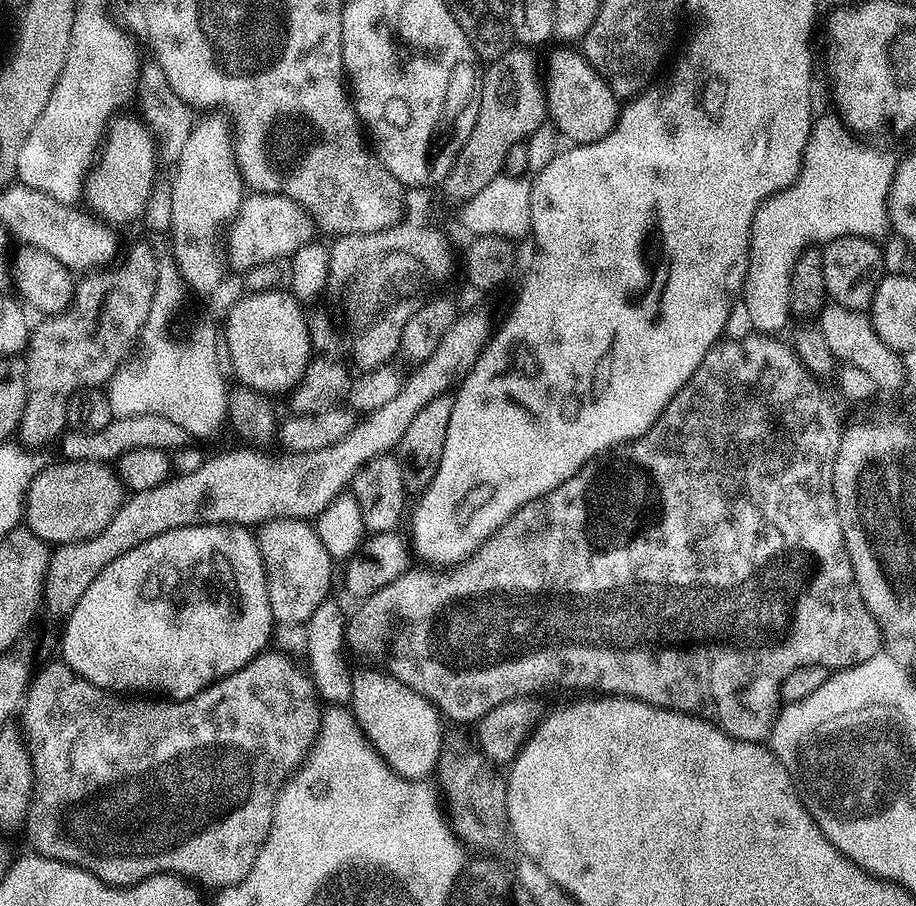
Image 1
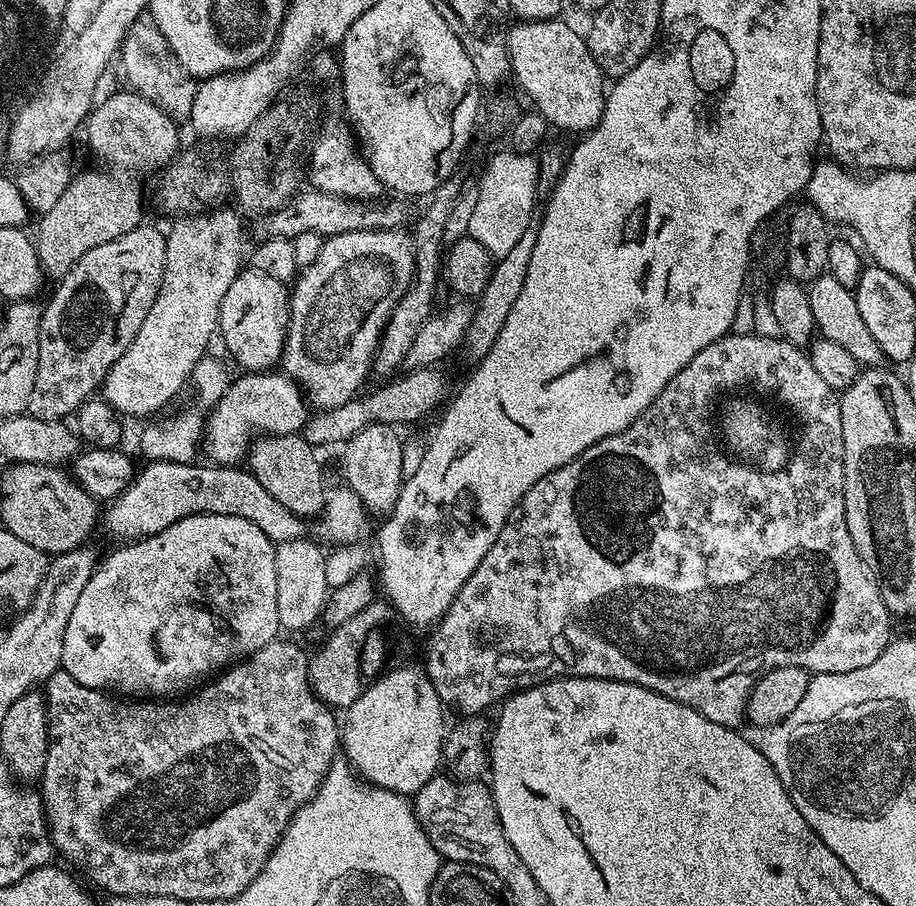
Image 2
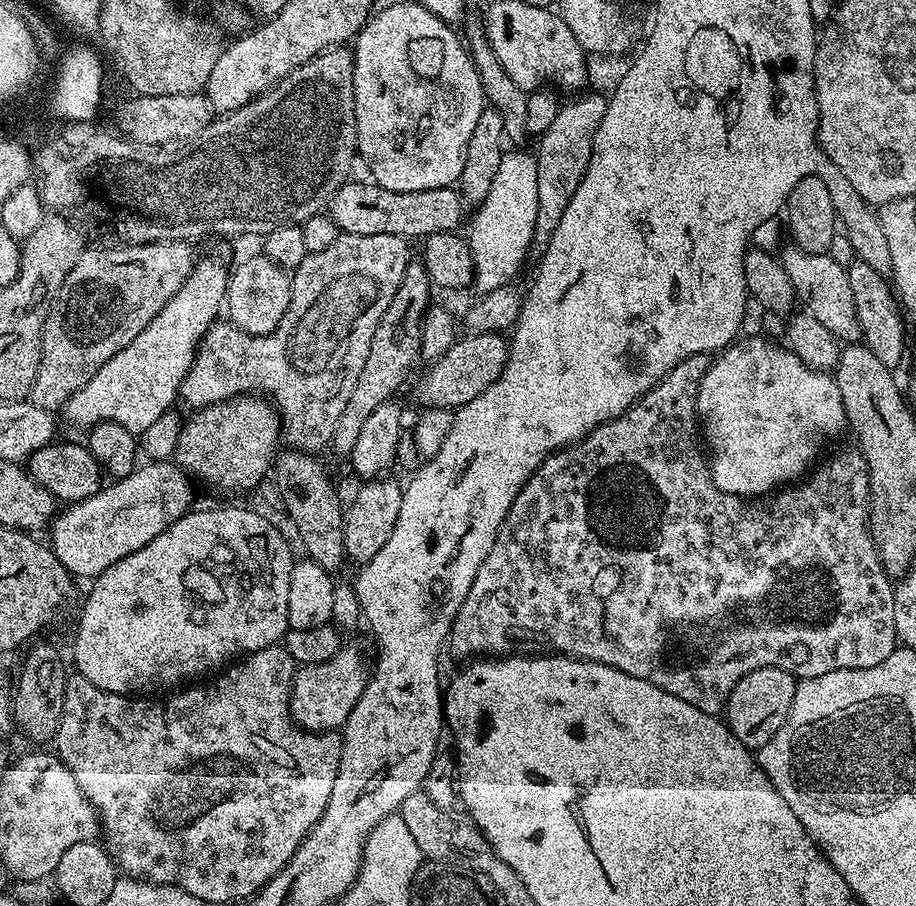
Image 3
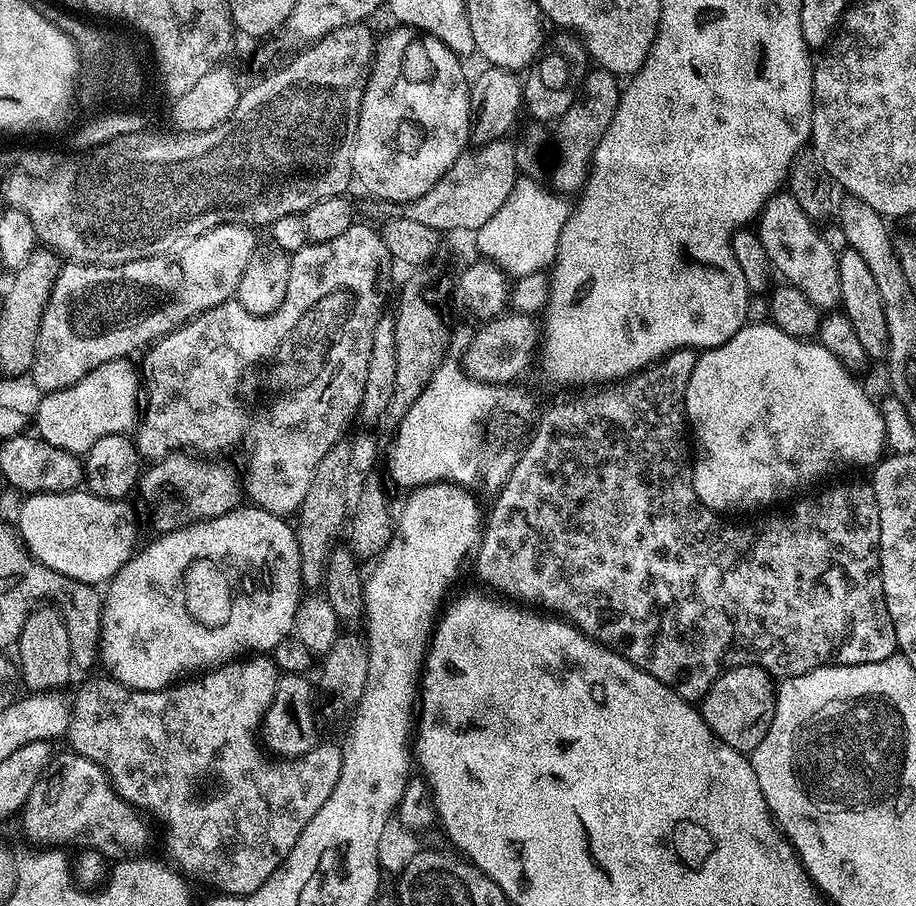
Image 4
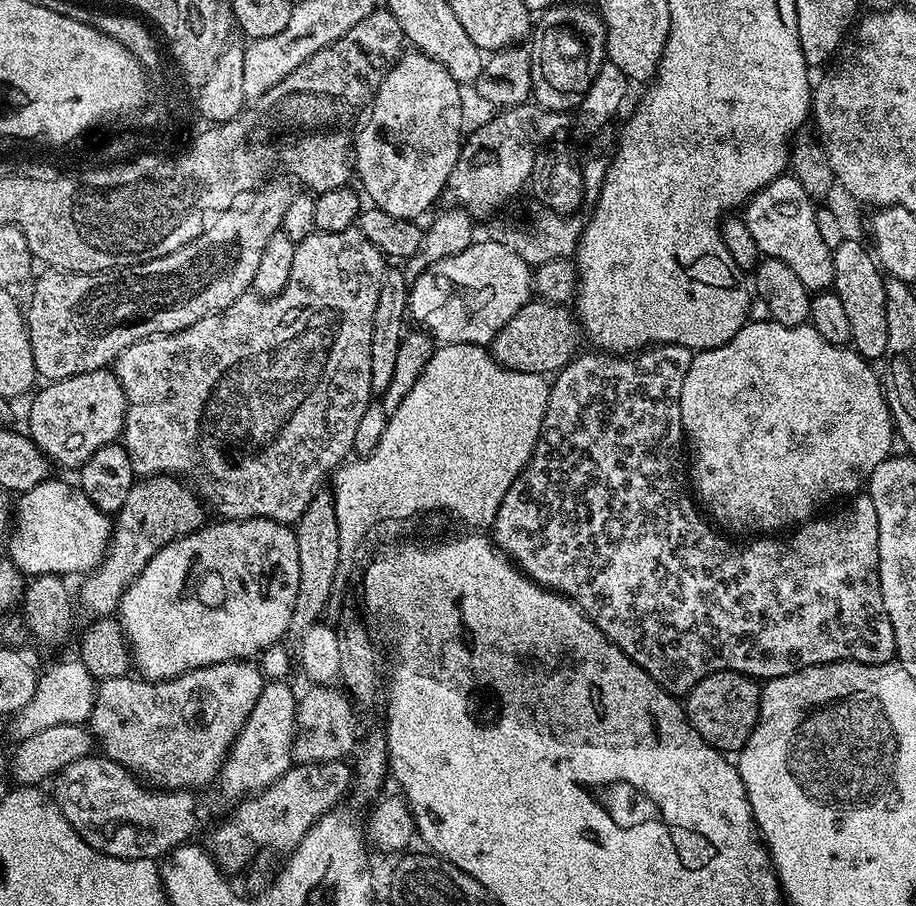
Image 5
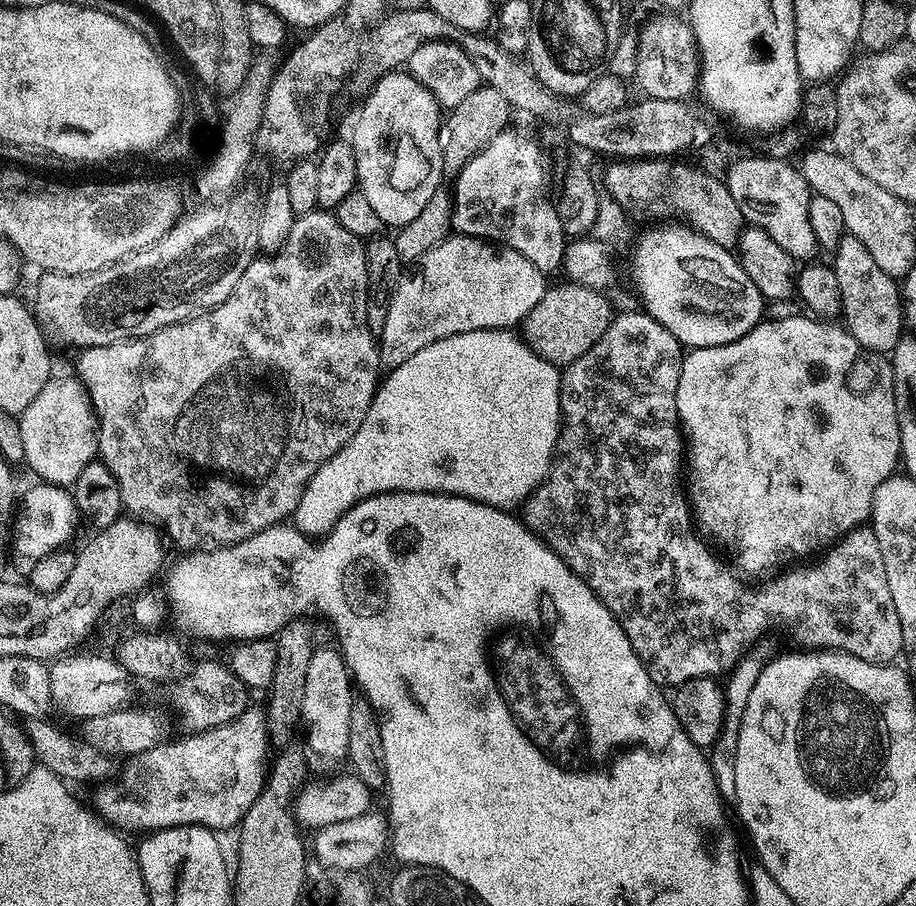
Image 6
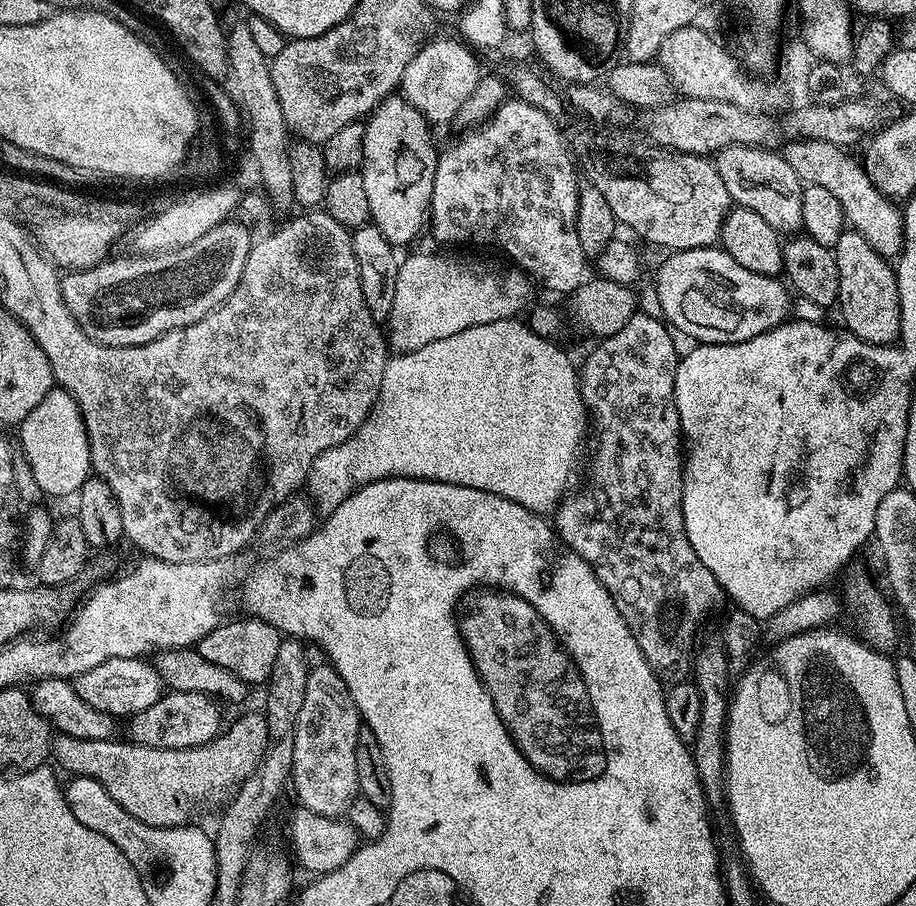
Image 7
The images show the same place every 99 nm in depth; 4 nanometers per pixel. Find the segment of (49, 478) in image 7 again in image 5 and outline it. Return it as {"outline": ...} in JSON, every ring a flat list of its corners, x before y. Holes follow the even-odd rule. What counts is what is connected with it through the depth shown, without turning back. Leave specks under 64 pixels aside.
{"outline":[[99,368,43,386,40,393,37,391,31,397,26,432,59,467,61,464,64,468,79,469,94,450,113,443,123,433,128,403,115,371]]}

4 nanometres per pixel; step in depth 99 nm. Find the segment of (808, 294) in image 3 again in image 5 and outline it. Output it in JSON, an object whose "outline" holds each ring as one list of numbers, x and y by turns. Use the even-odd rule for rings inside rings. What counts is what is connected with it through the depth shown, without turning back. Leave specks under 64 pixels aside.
{"outline":[[785,174,774,178,774,182,755,192,742,212,742,219,746,222,746,226,750,226,750,234,754,242,758,242,760,253,769,260,786,262,786,266,790,266,790,270,798,274,802,286,806,286,812,294,831,289,834,285,834,258,832,257,834,249,826,246,826,241,820,236,816,209,817,205,806,194,806,190,802,190,802,182,798,182,798,178,794,175]]}

